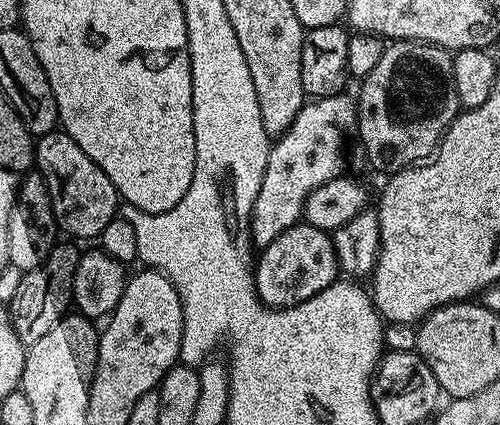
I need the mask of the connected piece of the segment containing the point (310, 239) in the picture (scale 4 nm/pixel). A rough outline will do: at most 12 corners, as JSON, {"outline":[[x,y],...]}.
{"outline":[[291,226],[255,259],[256,294],[297,306],[341,273],[331,233]]}

